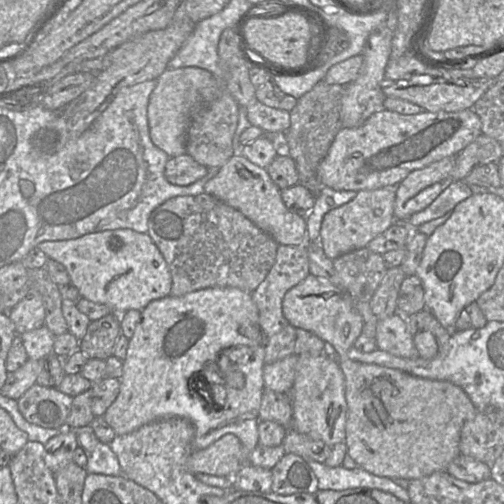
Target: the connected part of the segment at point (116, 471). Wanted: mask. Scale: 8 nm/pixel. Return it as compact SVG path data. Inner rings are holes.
M91 425L74 430L78 446L84 450L87 456L85 469L88 474L123 475L117 456L108 444L97 439Z

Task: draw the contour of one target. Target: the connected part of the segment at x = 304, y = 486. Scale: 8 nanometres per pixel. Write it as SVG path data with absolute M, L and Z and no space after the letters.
M286 453L271 469L271 490L281 495L314 493L318 479L308 463L300 456Z

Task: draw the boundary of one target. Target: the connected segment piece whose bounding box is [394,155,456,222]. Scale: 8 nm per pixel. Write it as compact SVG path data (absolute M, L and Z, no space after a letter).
M452 155L410 172L396 187L395 221L405 222L411 215L427 208L453 182L451 172L455 163L456 155Z

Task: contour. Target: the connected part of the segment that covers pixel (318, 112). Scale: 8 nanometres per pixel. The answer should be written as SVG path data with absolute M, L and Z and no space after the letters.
M324 80L318 82L309 92L297 99L296 106L290 111L290 127L285 132L286 153L294 160L298 171L298 183L318 194L323 184L319 180L319 165L326 157L335 136L342 128L341 122L341 100L344 87L339 84L328 84Z

